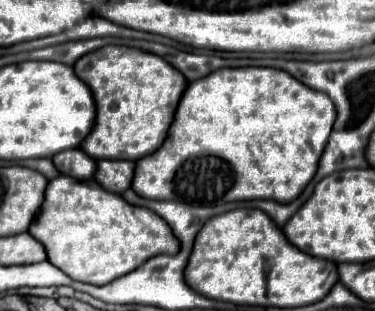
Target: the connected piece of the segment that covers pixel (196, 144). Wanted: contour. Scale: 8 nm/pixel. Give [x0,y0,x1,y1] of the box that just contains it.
[133,68,337,206]

